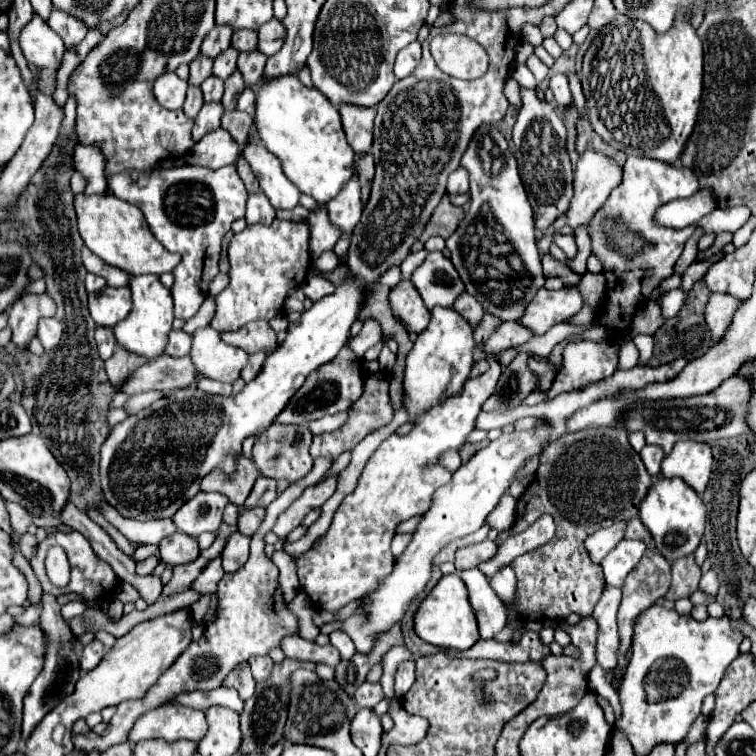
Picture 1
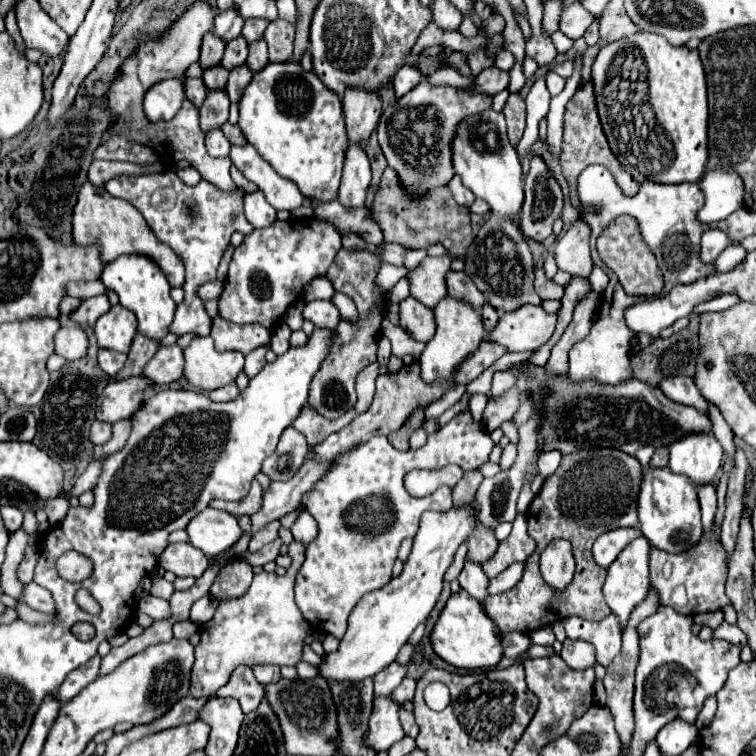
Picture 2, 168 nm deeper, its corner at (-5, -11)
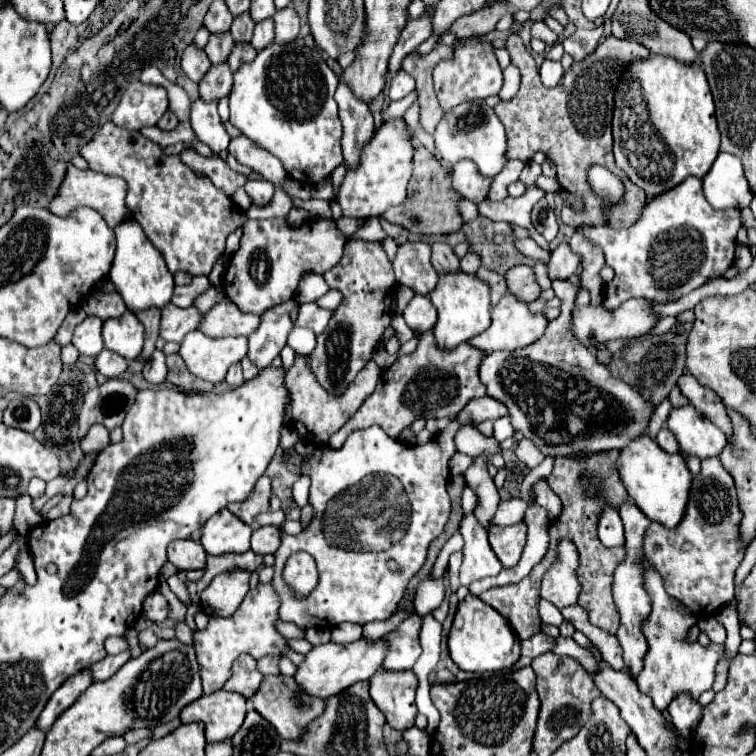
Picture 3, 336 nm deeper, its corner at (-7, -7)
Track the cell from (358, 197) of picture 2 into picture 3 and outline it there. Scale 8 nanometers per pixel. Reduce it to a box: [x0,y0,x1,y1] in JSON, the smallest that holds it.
[335,82,375,172]

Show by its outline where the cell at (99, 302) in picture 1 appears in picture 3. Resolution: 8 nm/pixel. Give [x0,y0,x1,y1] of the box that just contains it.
[103,312,143,360]

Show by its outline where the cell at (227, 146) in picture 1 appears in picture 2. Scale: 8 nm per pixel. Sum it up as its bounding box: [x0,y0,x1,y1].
[205,128,231,158]

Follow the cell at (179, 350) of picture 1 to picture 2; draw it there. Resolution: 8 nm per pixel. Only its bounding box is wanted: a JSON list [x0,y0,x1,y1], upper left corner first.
[145,344,183,386]

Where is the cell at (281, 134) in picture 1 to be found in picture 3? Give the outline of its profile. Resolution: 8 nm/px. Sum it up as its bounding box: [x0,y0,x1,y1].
[229,44,343,184]

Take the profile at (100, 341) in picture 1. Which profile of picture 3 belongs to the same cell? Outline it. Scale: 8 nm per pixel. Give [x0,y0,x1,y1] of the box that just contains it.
[95,350,129,378]

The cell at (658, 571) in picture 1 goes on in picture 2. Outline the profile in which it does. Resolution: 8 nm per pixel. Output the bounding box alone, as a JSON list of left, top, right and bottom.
[603,590,659,748]

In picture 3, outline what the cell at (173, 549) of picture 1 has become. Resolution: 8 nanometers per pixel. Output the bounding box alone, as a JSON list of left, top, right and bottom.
[167,540,207,572]

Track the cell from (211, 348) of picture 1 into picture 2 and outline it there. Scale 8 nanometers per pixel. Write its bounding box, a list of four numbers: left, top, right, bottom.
[183,338,243,392]

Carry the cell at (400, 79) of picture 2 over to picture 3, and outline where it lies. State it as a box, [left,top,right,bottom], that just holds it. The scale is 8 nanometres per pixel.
[389,70,415,100]

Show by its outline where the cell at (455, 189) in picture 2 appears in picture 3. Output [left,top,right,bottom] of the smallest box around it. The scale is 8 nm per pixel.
[453,160,491,204]

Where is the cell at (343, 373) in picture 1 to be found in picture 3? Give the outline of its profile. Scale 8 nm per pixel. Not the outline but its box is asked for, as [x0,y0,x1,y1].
[309,238,395,396]

